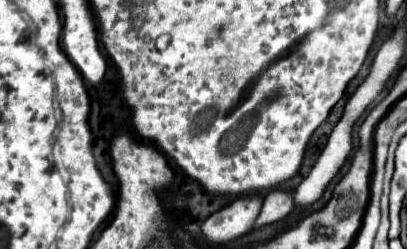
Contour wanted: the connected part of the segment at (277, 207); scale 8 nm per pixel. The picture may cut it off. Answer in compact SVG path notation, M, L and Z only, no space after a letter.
M271 190L263 202L263 210L255 222L255 226L265 226L285 218L295 206L293 190Z

